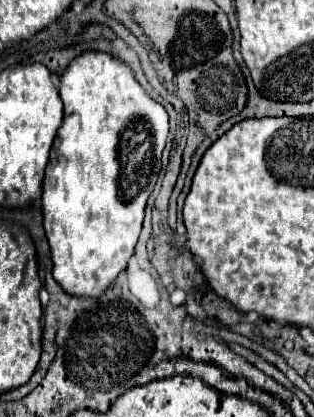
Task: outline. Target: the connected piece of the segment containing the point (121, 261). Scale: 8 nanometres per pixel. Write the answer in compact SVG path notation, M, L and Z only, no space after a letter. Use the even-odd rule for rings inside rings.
M86 51L68 63L68 69L60 75L60 97L64 101L64 121L52 143L42 181L42 211L54 263L52 273L70 295L98 297L126 269L134 253L146 201L162 169L160 157L170 131L168 111L146 93L126 61L102 51Z

